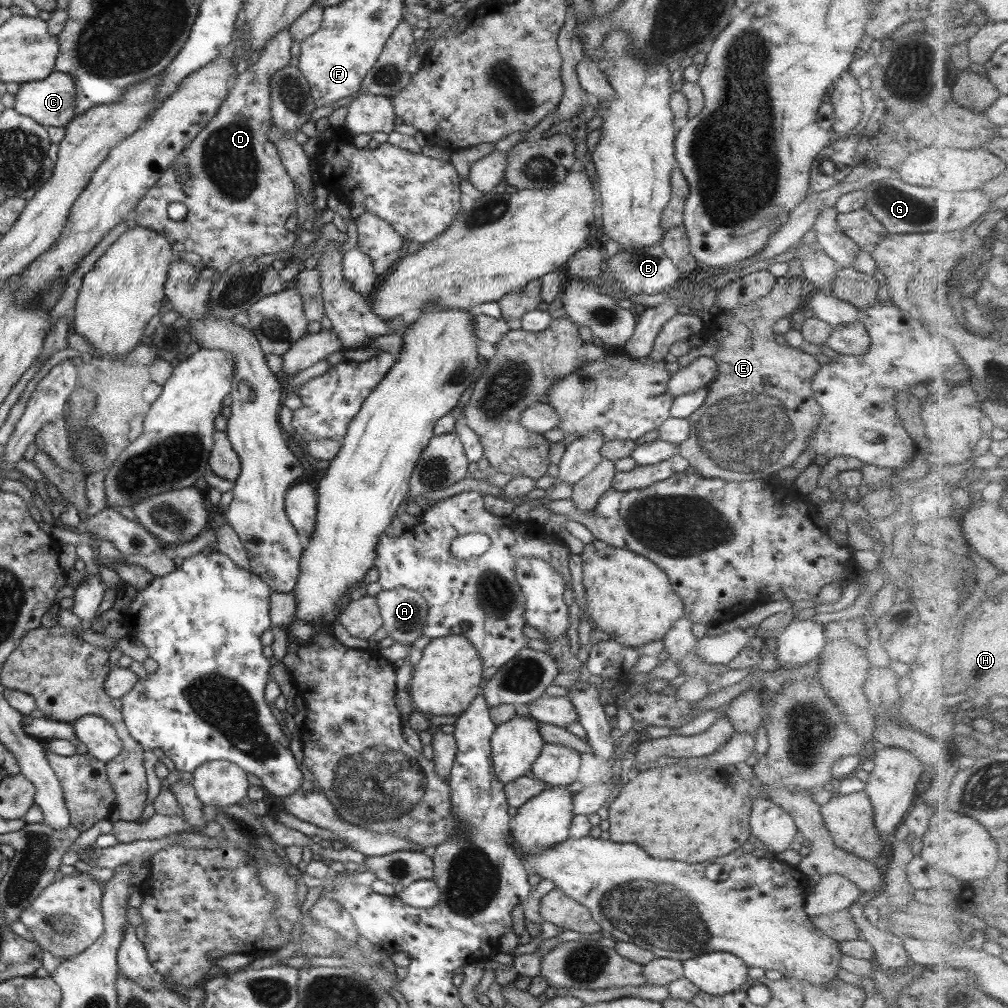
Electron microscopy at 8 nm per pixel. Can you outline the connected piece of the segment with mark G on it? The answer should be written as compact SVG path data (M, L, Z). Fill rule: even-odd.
M887 177L872 181L862 190L865 207L889 234L925 234L954 232L970 228L981 217L992 213L994 199L979 190L967 192L938 192L937 189L916 187L898 178Z

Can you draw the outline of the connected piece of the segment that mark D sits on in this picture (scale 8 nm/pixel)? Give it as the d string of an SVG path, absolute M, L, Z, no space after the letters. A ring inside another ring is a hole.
M282 29L276 33L265 47L261 48L257 61L241 72L232 84L229 93L214 118L196 135L196 138L176 157L169 168L169 174L159 179L144 199L133 211L132 218L137 226L150 228L166 236L174 253L194 252L204 261L204 268L225 273L233 264L241 263L244 258L253 256L258 259L290 250L299 241L296 232L286 230L286 222L298 212L295 185L282 164L276 145L267 139L266 133L272 128L270 108L269 78L272 73L289 64L291 32ZM183 172L187 179L183 181ZM172 203L182 203L188 207L188 214L180 222L171 221L167 208Z

